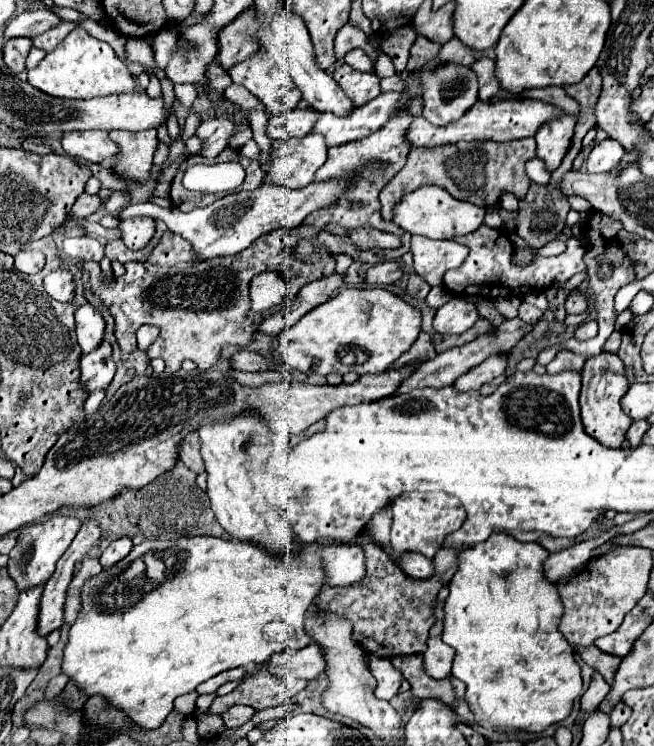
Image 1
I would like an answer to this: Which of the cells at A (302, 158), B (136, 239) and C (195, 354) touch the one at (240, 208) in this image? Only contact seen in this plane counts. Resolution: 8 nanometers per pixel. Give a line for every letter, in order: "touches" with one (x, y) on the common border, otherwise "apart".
A: touches (284, 186)
B: touches (138, 216)
C: touches (230, 255)

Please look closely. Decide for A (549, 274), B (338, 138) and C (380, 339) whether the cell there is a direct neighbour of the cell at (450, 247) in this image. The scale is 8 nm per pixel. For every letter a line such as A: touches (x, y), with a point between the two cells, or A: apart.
A: touches (463, 260)
B: apart
C: apart

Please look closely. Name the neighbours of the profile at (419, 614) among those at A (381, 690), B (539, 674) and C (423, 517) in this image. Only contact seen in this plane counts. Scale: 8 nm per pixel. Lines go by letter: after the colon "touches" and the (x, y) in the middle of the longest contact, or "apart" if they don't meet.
A: touches (379, 655)
B: touches (458, 565)
C: touches (436, 552)

